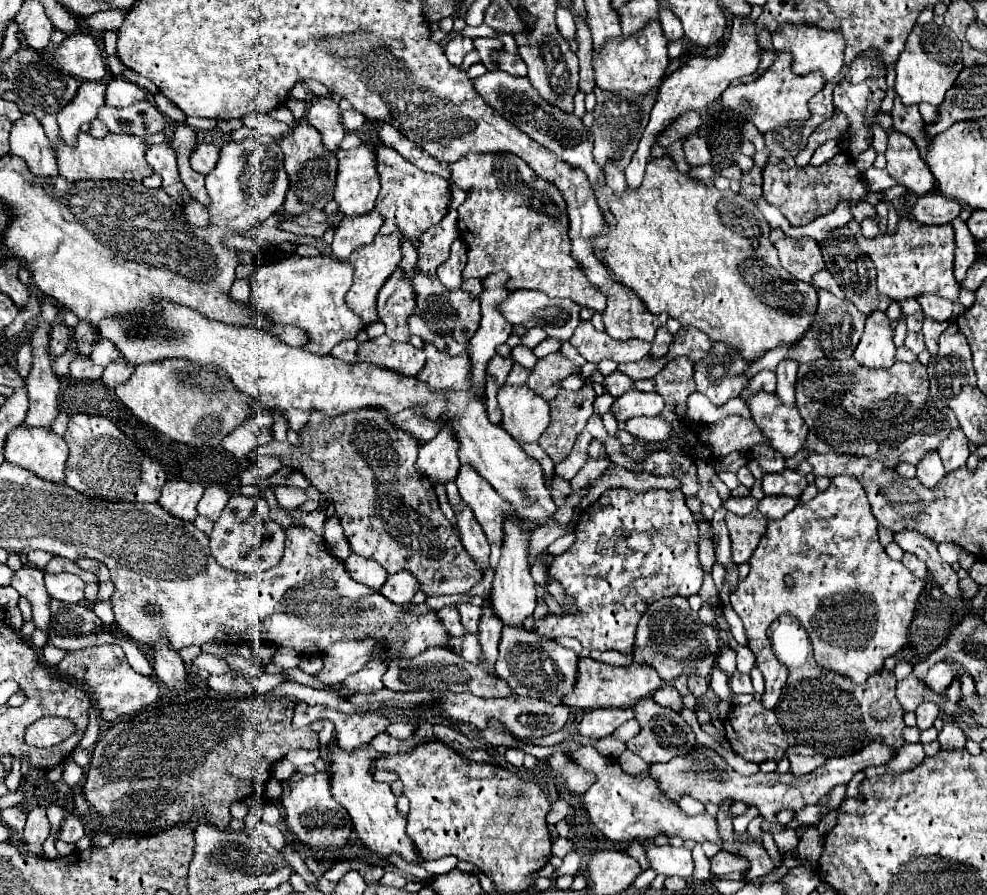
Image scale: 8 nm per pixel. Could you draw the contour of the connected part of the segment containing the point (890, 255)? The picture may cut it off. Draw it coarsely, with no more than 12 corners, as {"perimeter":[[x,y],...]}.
{"perimeter":[[901,215],[855,237],[893,301],[957,301],[953,225]]}

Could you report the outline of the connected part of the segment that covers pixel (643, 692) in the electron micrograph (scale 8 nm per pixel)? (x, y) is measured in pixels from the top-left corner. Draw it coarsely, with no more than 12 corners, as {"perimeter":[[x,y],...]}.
{"perimeter":[[579,655],[573,693],[579,709],[633,707],[661,677]]}

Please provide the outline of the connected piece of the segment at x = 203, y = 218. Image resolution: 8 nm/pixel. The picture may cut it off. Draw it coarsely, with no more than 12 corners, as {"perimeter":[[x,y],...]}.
{"perimeter":[[197,201],[185,205],[187,221],[197,227],[209,227],[207,209]]}

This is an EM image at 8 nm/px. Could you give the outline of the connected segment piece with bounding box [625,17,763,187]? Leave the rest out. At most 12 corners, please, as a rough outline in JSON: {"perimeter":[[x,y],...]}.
{"perimeter":[[735,17],[725,49],[697,55],[659,87],[625,169],[639,185],[649,149],[681,113],[703,109],[757,71],[755,21]]}

